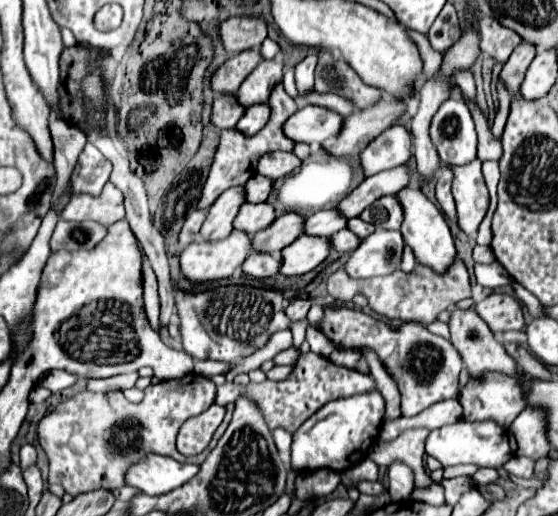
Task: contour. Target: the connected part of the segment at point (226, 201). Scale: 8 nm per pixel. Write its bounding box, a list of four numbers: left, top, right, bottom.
[200,187,244,241]

